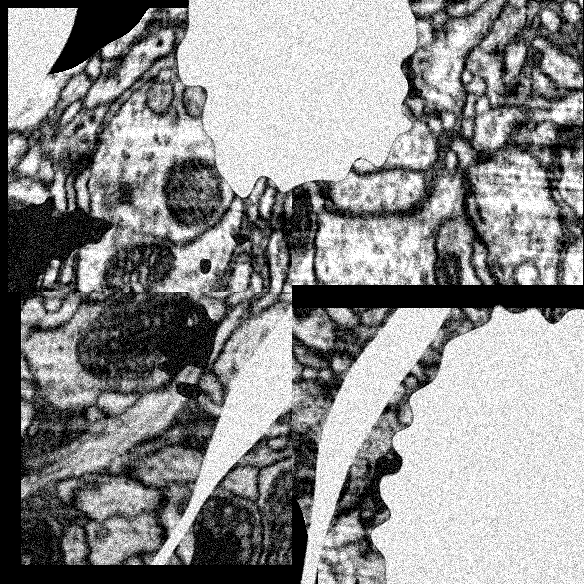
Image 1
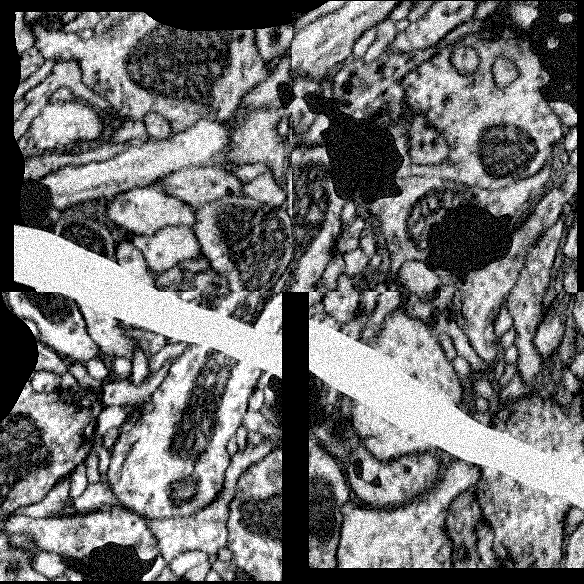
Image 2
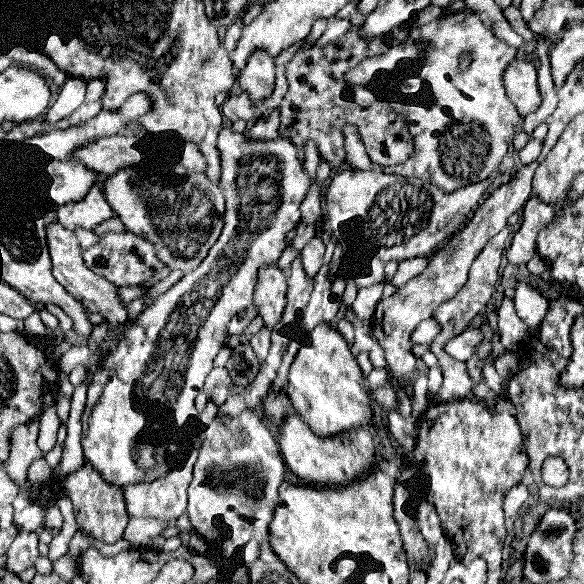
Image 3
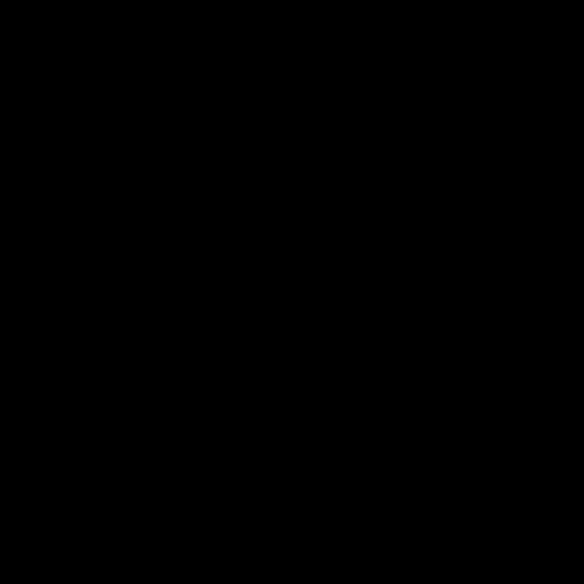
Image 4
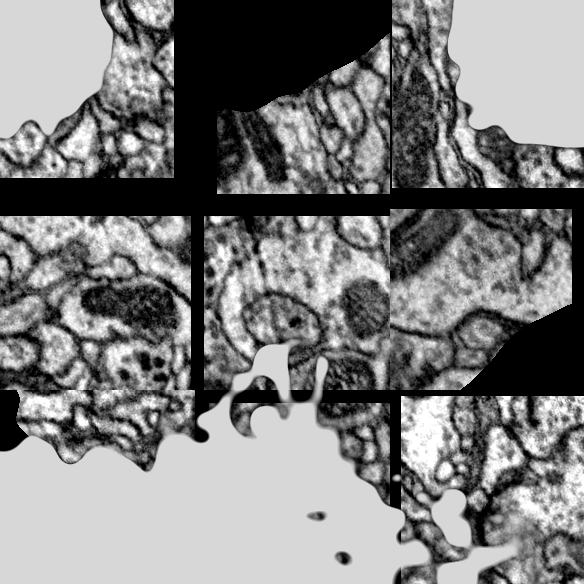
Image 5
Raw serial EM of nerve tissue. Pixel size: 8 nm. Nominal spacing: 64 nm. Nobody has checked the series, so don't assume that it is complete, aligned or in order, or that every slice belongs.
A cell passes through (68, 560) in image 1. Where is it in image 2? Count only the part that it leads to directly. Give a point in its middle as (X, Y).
(105, 328)

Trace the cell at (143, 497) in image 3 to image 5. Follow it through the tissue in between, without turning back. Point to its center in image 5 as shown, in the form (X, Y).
(83, 141)

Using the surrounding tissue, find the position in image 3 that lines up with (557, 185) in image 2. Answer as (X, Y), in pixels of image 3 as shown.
(507, 187)

